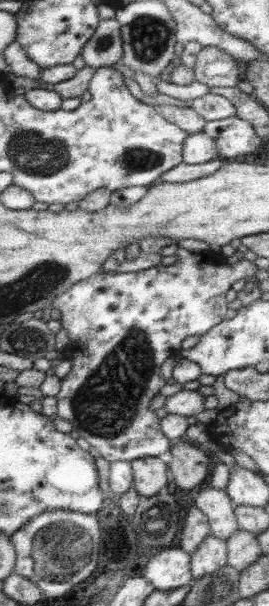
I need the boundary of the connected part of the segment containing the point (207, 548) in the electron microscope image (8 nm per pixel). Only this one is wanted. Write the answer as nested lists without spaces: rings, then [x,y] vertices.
[[[206,534],[206,538],[190,554],[192,578],[202,578],[202,576],[214,572],[216,568],[222,568],[222,566],[226,565],[226,552],[225,540],[220,540],[216,536],[212,536],[212,534]]]

